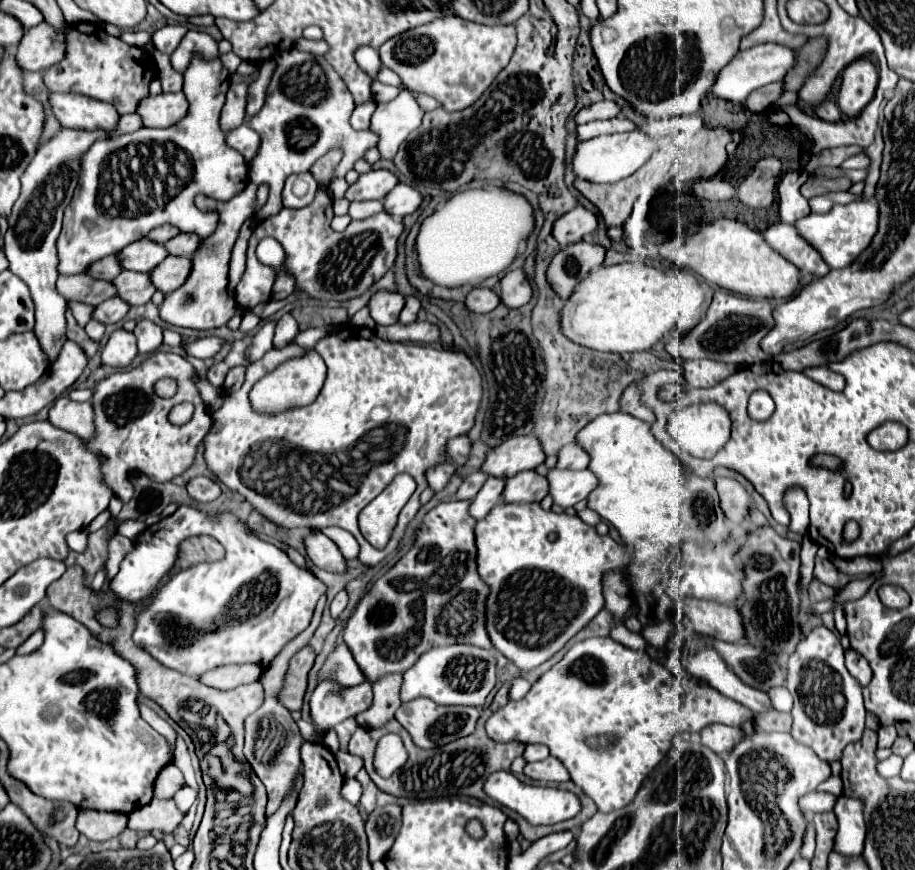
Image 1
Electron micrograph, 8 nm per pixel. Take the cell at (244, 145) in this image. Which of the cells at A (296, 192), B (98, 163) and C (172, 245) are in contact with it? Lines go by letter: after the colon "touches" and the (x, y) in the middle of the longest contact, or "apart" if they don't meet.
A: apart
B: touches (234, 149)
C: apart

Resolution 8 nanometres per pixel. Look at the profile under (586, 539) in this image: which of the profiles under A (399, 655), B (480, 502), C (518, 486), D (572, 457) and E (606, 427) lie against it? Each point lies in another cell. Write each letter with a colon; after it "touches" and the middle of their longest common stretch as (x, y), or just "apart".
A: touches (483, 583)
B: touches (489, 511)
C: touches (521, 502)
D: apart
E: touches (629, 564)

